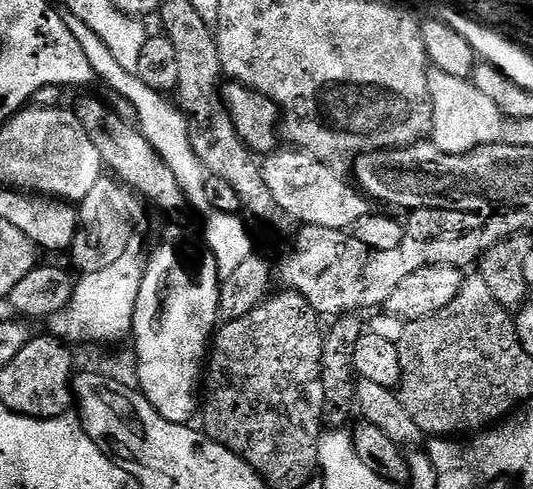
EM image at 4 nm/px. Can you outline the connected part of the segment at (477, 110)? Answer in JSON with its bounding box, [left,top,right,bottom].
[428,68,505,155]

